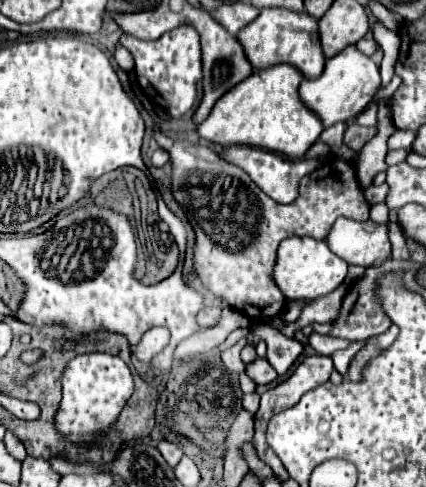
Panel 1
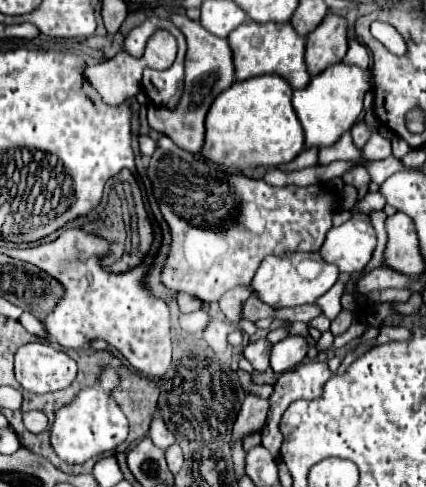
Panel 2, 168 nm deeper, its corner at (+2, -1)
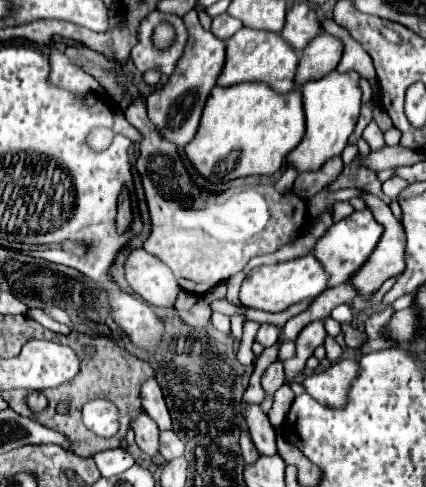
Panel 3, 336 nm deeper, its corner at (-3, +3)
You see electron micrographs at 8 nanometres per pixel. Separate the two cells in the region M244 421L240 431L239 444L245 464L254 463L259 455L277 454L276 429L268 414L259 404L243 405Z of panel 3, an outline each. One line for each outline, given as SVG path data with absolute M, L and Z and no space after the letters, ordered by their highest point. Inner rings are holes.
M259 404L243 405L243 413L243 426L248 429L259 455L277 454L276 429L272 426L268 414L265 414Z
M241 428L240 431L240 439L239 444L241 447L241 453L244 458L245 464L251 464L254 463L257 460L257 457L259 456L259 452L255 446L255 444L252 443L251 435L249 435L249 431L246 428Z

